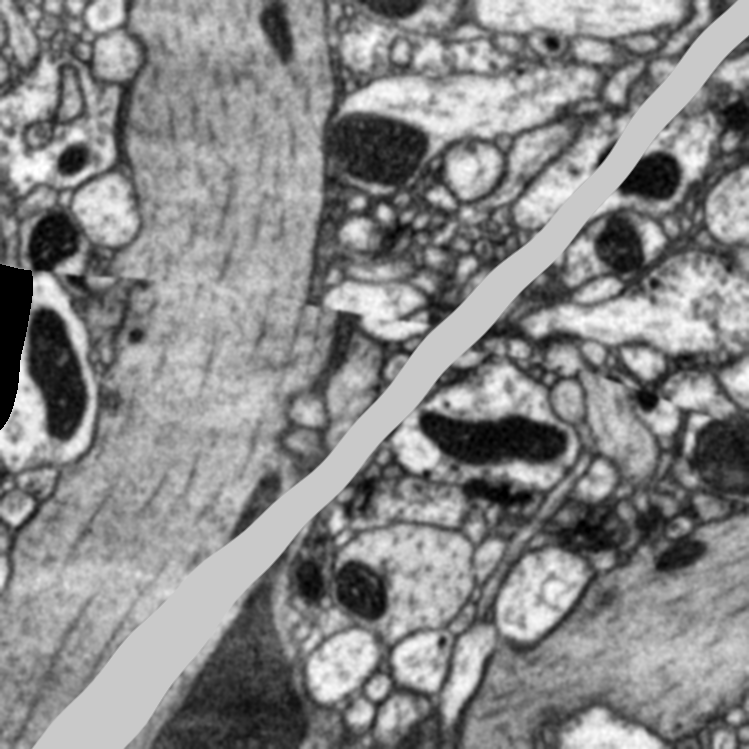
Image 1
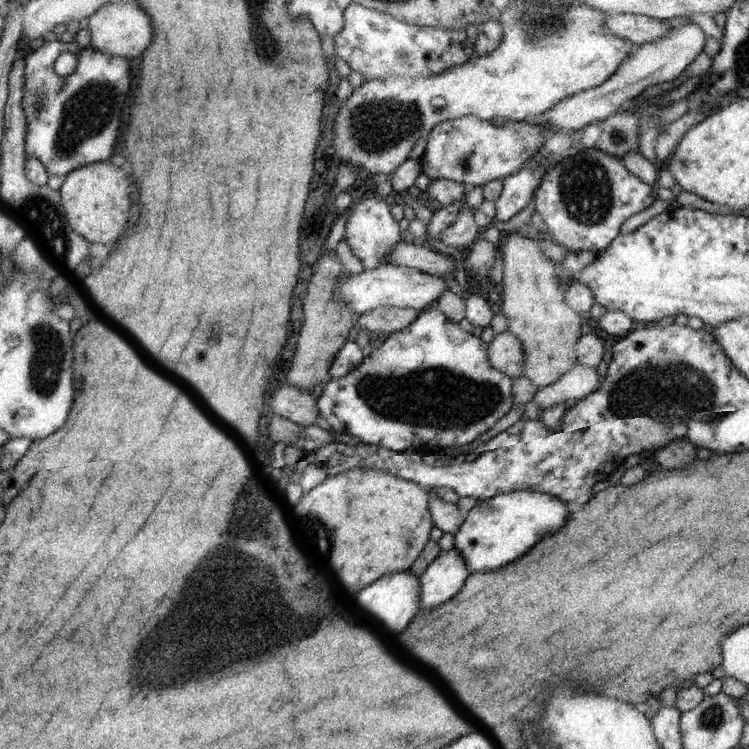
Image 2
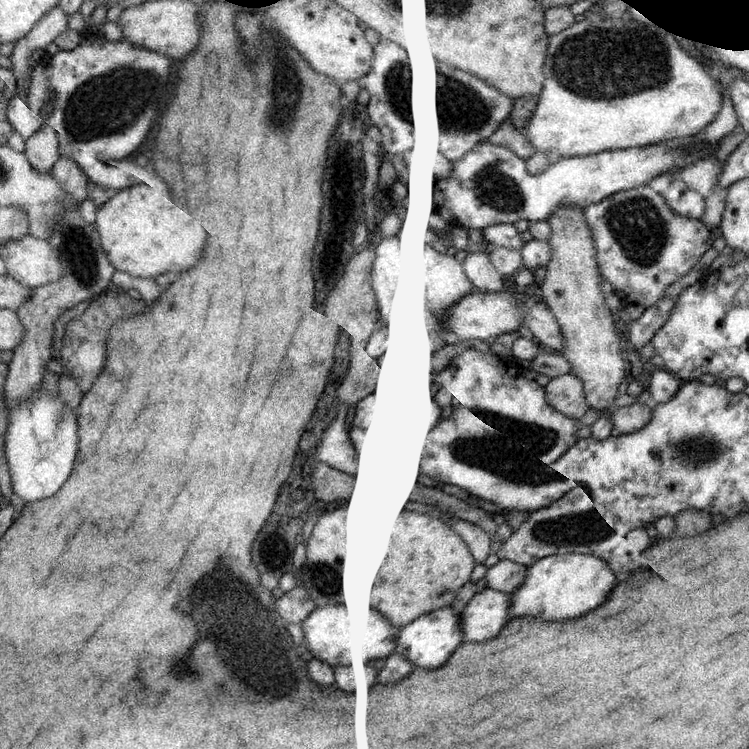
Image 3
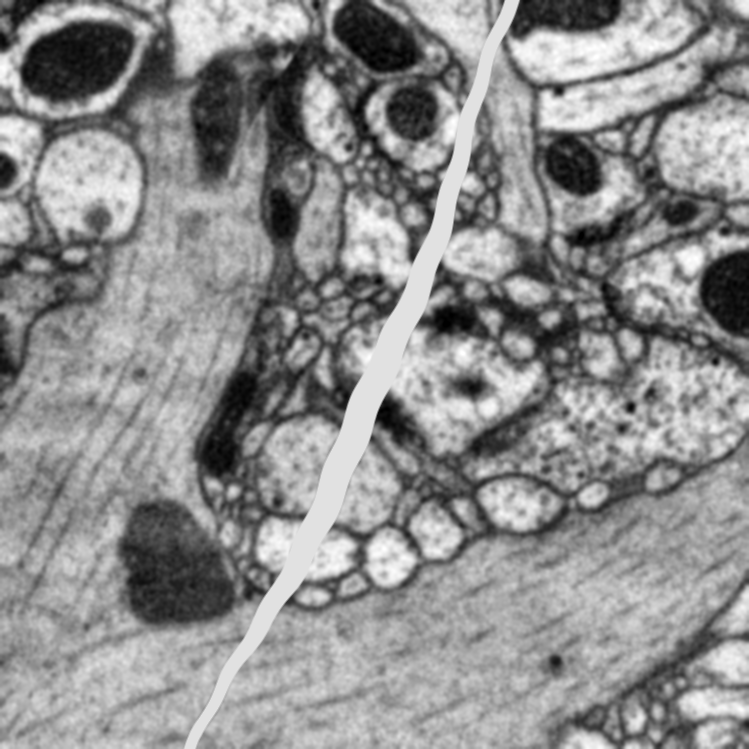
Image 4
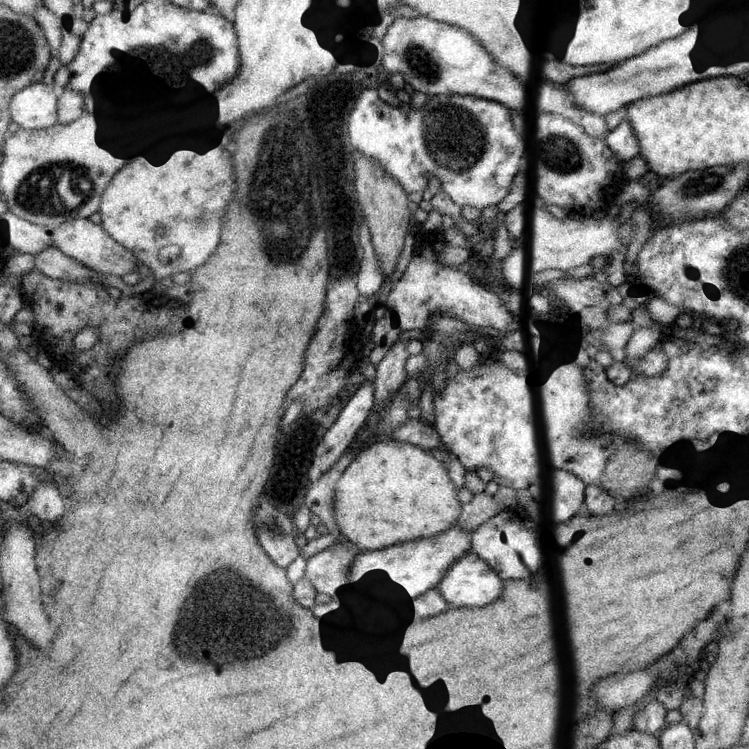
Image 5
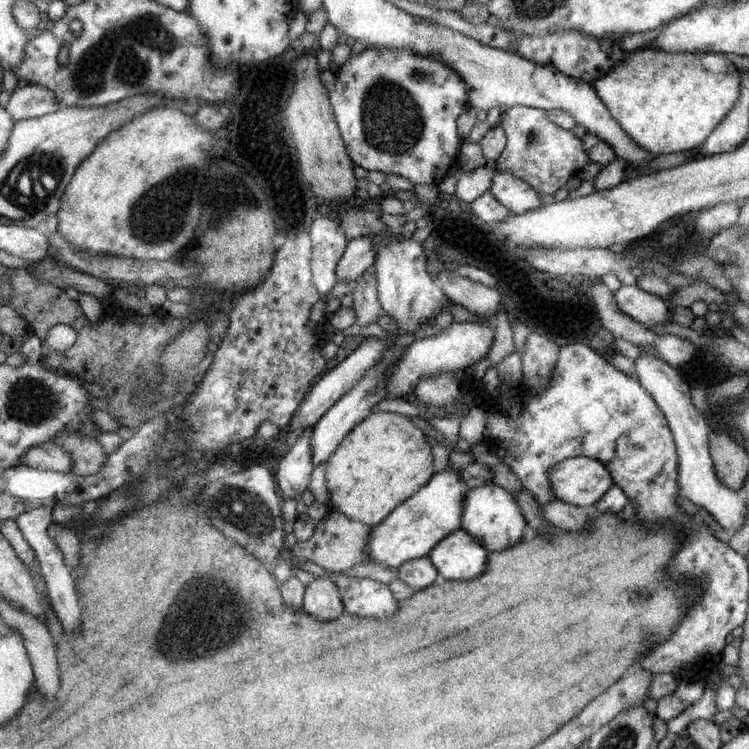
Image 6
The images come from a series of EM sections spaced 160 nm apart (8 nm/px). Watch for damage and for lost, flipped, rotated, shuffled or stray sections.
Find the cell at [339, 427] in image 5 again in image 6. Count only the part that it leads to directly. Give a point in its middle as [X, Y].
[294, 474]

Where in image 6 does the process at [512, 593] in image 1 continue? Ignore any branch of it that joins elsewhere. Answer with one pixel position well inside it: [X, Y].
[581, 481]

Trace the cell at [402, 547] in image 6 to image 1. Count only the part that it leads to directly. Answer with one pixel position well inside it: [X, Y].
[341, 666]

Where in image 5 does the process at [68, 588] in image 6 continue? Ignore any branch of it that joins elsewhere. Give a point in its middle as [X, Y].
[46, 504]

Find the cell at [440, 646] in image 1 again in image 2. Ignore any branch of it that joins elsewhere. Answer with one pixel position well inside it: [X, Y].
[388, 606]

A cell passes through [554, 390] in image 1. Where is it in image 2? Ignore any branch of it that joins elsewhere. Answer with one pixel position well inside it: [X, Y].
[506, 352]

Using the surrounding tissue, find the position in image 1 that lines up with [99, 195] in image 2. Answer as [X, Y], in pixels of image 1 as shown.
[111, 202]

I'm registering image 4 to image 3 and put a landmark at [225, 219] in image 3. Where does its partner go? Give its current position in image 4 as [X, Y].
[177, 190]

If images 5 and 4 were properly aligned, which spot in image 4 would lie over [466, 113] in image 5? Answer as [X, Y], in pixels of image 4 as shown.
[410, 83]

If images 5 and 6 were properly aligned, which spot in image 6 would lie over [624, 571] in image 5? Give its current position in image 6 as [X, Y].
[645, 555]

